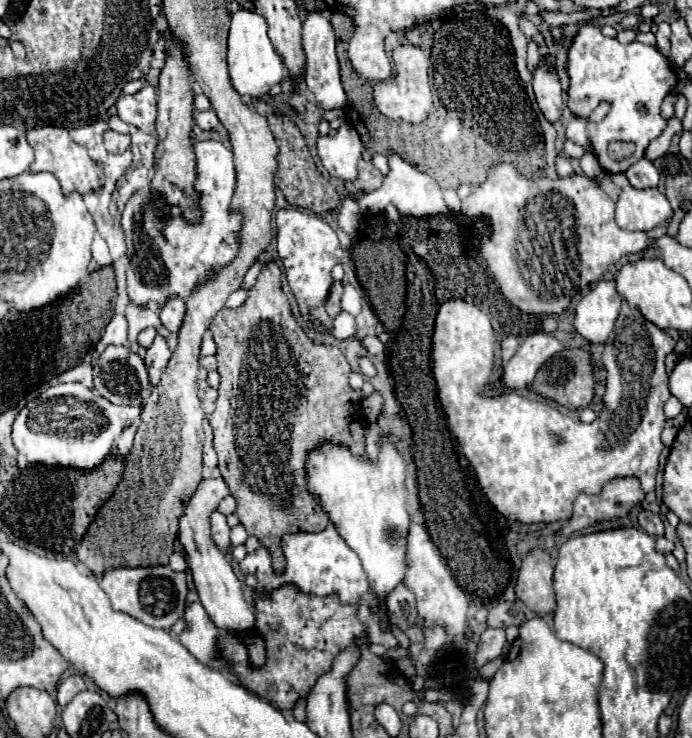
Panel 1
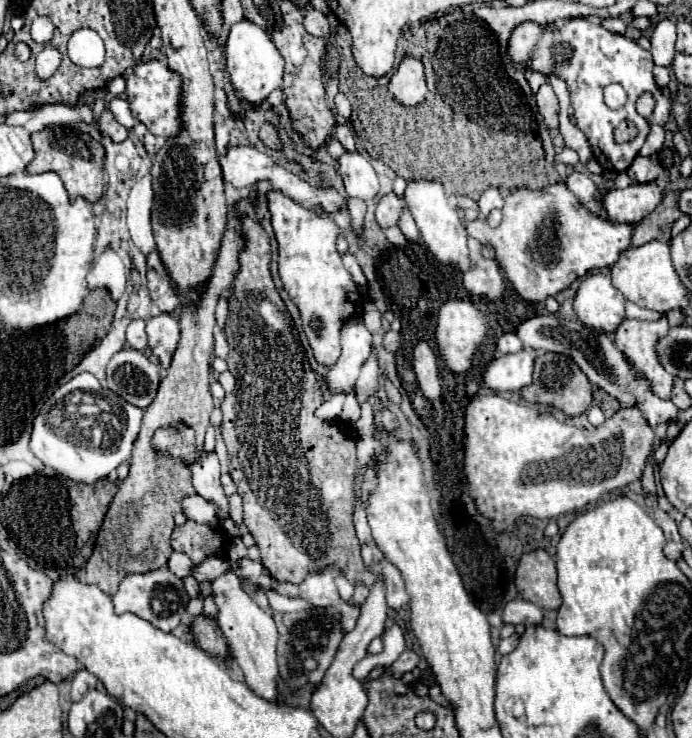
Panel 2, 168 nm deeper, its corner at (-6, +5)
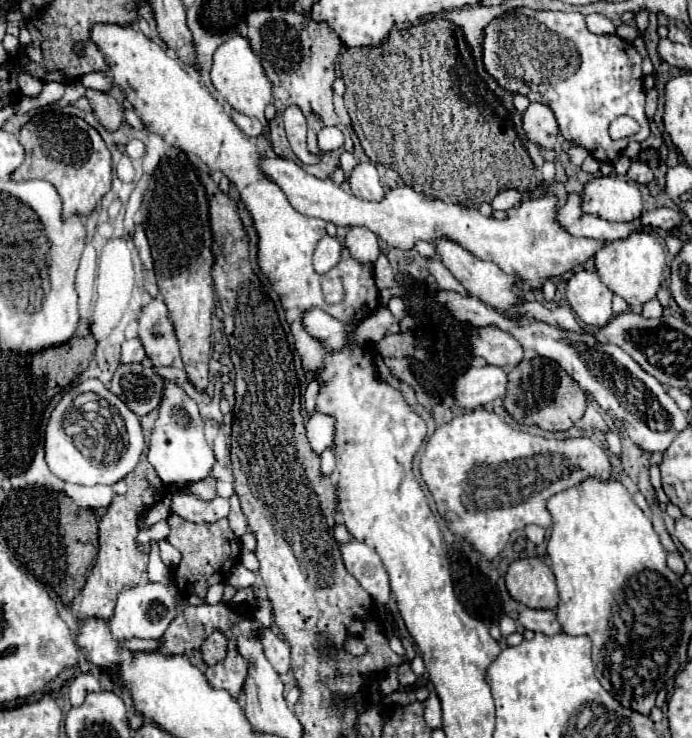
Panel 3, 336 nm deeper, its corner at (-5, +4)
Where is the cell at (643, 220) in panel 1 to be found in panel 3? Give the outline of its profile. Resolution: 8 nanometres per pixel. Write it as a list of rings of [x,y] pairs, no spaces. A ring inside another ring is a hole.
[[[607,175],[585,183],[581,193],[581,209],[599,219],[631,223],[639,219],[643,199],[635,185],[629,185],[617,175]]]

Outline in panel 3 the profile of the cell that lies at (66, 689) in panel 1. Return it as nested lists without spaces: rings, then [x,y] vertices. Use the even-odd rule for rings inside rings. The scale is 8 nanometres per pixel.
[[[91,673],[77,675],[69,685],[69,701],[73,707],[81,705],[85,701],[85,695],[91,691],[99,691],[99,681]]]

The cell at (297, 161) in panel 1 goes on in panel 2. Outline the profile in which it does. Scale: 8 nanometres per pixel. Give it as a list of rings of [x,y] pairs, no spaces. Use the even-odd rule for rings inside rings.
[[[265,124],[260,129],[259,137],[268,148],[272,150],[282,150],[282,142],[278,136],[278,130],[274,128],[274,124]]]

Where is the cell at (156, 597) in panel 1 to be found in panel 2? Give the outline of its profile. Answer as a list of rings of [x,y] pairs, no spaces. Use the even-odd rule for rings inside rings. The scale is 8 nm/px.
[[[164,566],[164,568],[144,572],[144,574],[124,576],[116,594],[112,596],[112,602],[114,602],[114,610],[118,614],[132,612],[132,614],[148,620],[156,628],[162,628],[164,632],[170,632],[182,622],[182,618],[186,614],[186,606],[190,602],[190,596],[184,590],[182,578],[178,578],[168,566]]]

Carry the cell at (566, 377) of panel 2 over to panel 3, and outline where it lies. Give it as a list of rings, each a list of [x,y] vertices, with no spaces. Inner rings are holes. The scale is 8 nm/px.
[[[535,357],[531,361],[523,359],[517,367],[509,369],[503,407],[519,425],[537,425],[545,431],[567,431],[583,417],[587,395],[555,361]]]

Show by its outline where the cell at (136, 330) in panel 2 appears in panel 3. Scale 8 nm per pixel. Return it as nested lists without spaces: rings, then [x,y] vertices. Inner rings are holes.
[[[137,337],[123,343],[123,347],[121,347],[121,363],[125,363],[125,365],[141,363],[143,359],[145,359],[145,351],[141,349],[141,341],[137,341]]]

